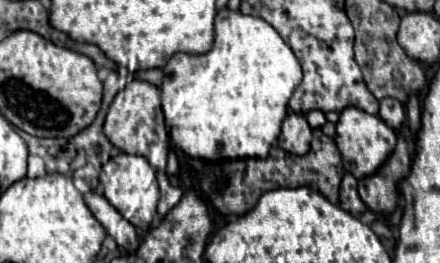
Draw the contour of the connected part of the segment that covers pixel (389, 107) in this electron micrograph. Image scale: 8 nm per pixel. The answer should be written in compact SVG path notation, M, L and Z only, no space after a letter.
M383 99L381 101L381 109L379 109L379 117L383 119L383 123L387 123L391 129L399 131L405 123L405 107L397 101L397 99Z

